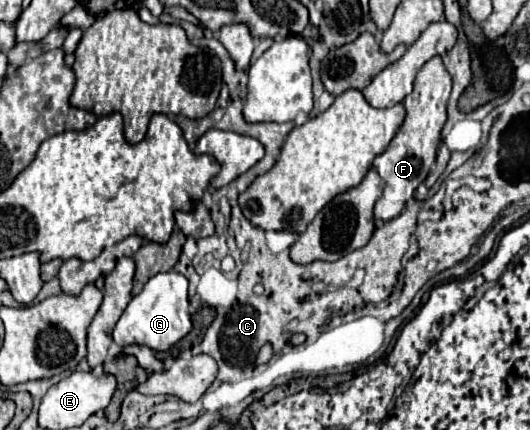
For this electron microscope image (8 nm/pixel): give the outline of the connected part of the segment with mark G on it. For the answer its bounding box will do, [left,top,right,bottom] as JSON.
[114,271,192,351]

